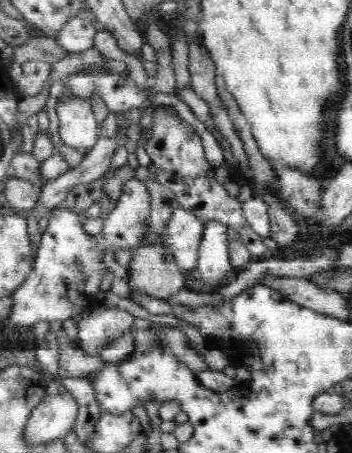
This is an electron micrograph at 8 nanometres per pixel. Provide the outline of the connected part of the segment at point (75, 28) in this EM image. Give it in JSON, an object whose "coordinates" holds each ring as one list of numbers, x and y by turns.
{"coordinates":[[72,18,58,31,55,41,68,52,80,53,93,47,96,32,96,27,90,21]]}

